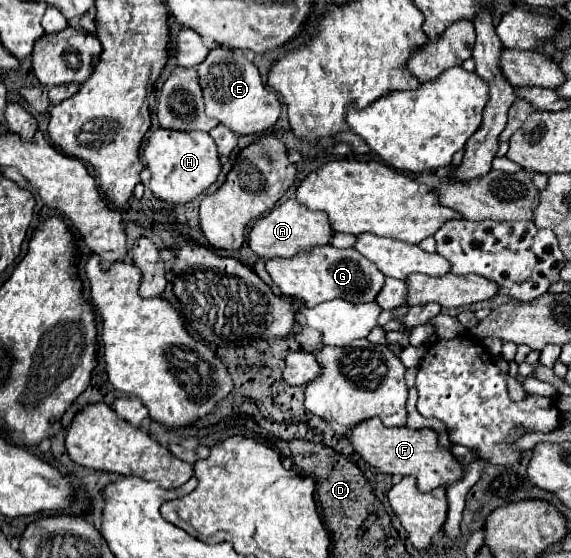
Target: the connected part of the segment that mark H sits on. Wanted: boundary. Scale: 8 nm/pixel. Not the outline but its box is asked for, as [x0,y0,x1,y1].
[142,128,220,204]

